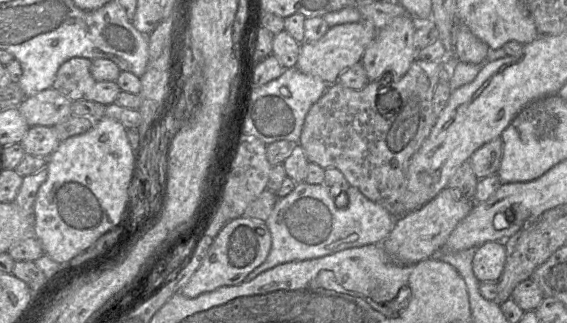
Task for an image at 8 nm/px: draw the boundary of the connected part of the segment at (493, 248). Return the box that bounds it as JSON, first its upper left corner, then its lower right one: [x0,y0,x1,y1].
[472,242,506,282]

